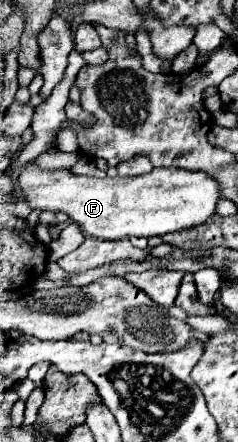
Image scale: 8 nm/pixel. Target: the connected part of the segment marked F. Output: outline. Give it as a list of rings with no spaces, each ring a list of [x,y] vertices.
[[[36,160],[28,162],[18,176],[16,192],[32,210],[50,210],[50,212],[64,212],[72,222],[76,222],[84,234],[100,240],[120,240],[130,236],[144,236],[144,238],[162,238],[168,232],[176,232],[182,228],[192,228],[204,224],[206,218],[216,214],[216,204],[222,198],[218,190],[218,182],[210,178],[210,174],[182,170],[182,168],[154,168],[142,176],[104,176],[104,178],[90,178],[78,176],[72,170],[44,170],[38,166]]]

